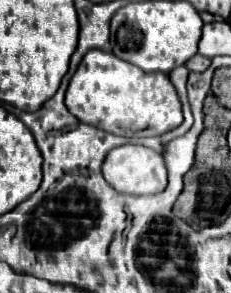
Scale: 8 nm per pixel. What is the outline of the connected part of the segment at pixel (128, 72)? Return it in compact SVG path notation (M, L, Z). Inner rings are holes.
M91 50L81 60L69 82L65 106L81 122L129 138L139 134L161 136L183 122L181 102L169 76L159 72L145 74L141 68L135 68L133 64L127 64L115 54L103 50Z

